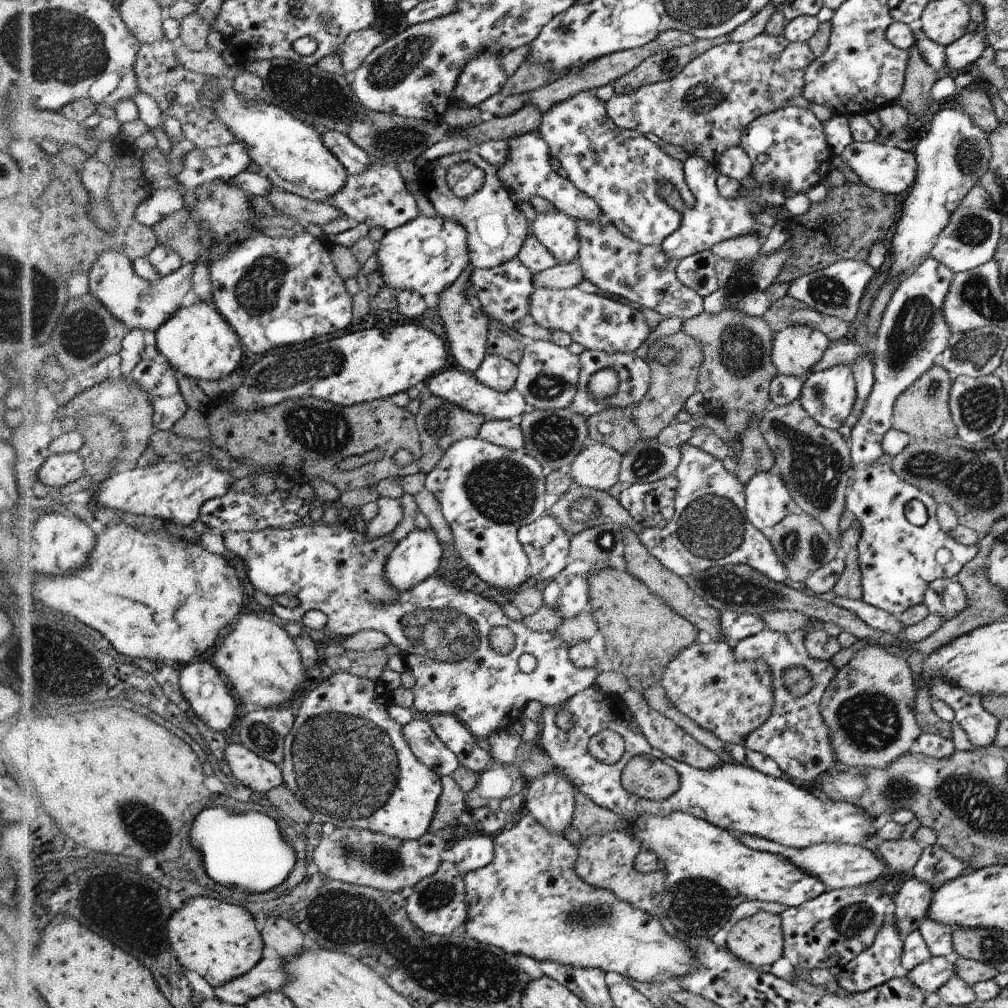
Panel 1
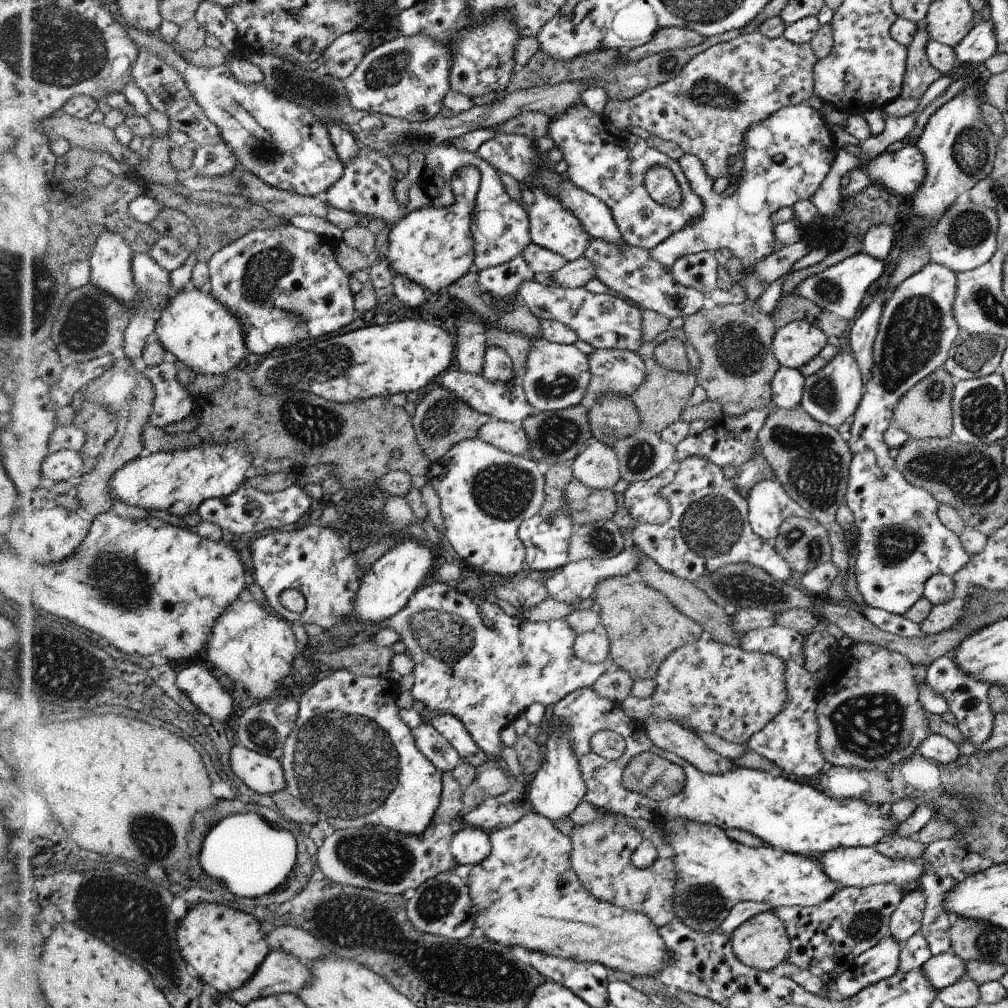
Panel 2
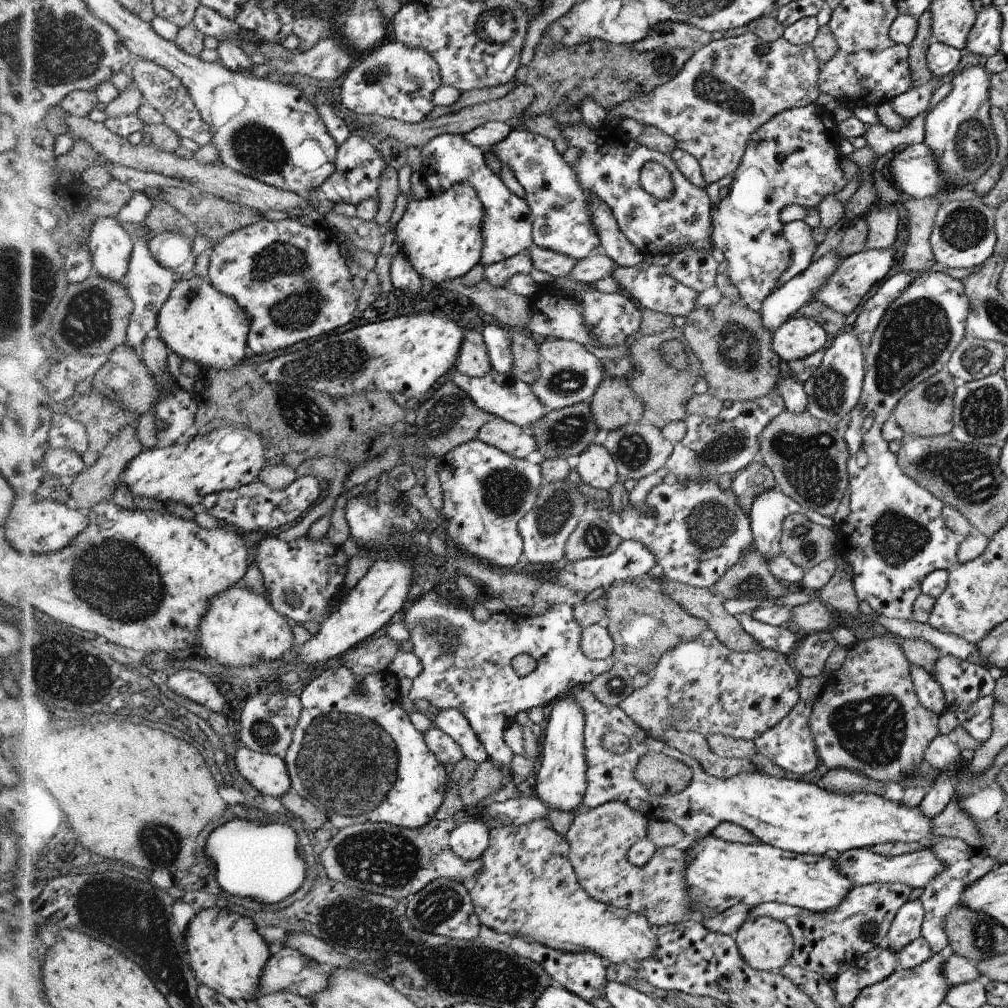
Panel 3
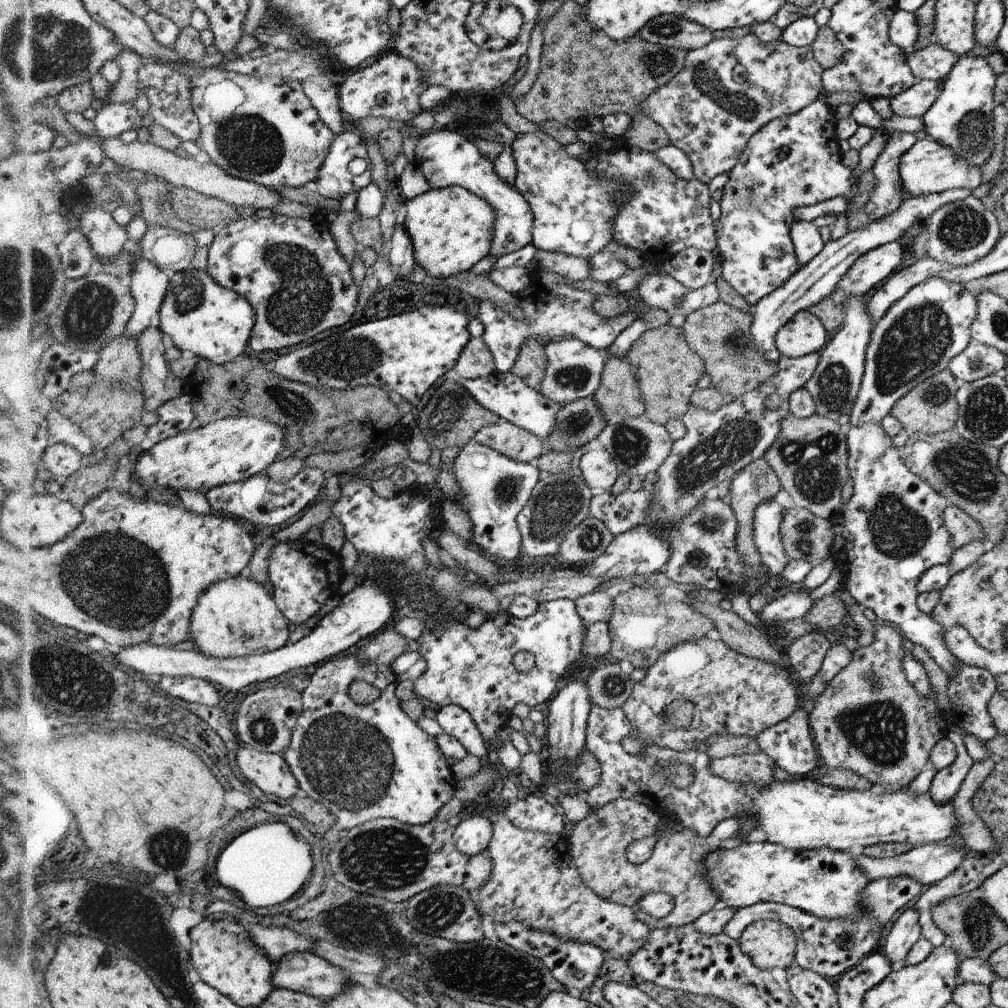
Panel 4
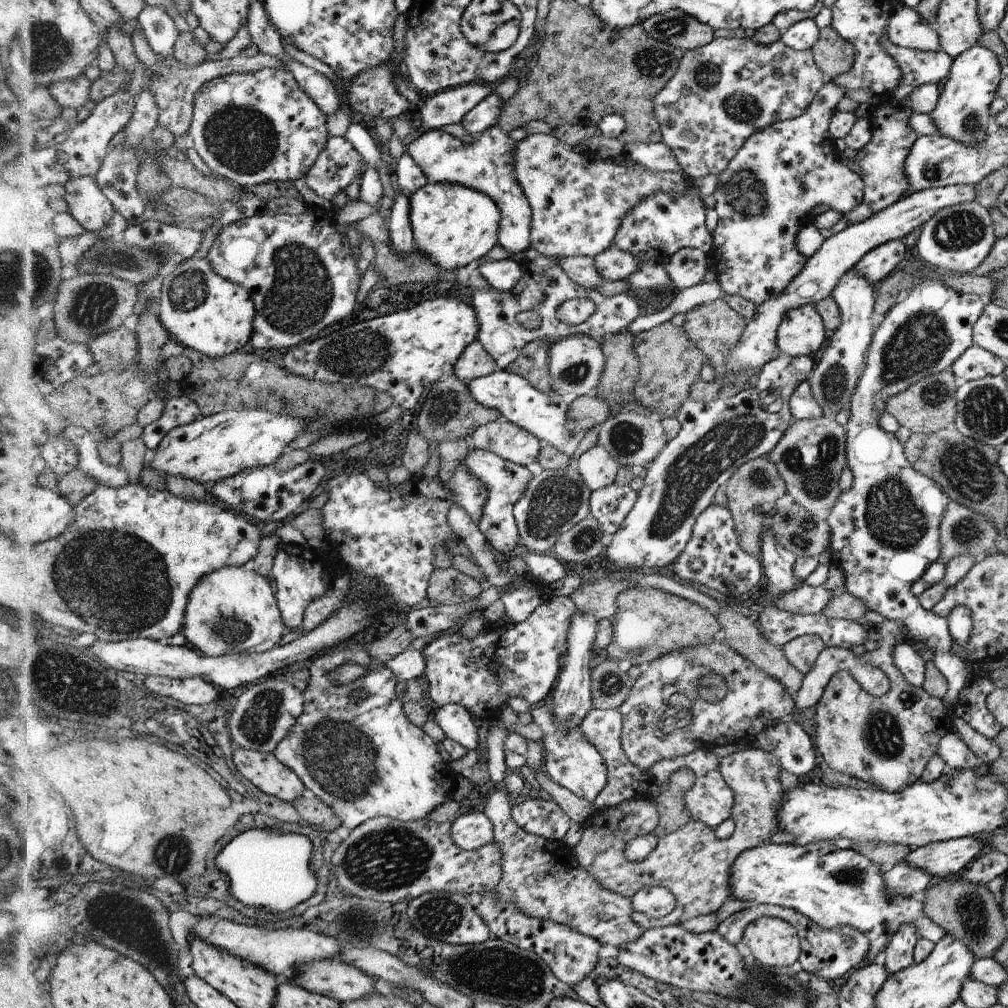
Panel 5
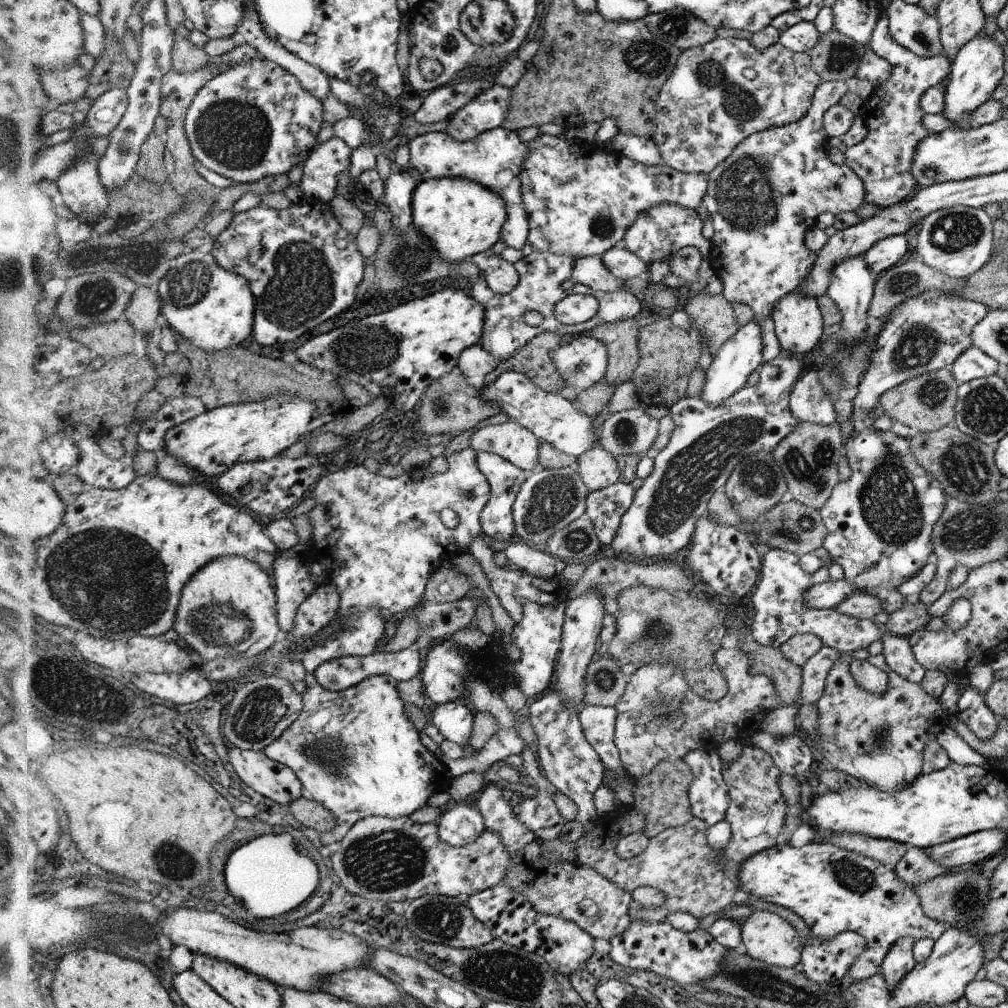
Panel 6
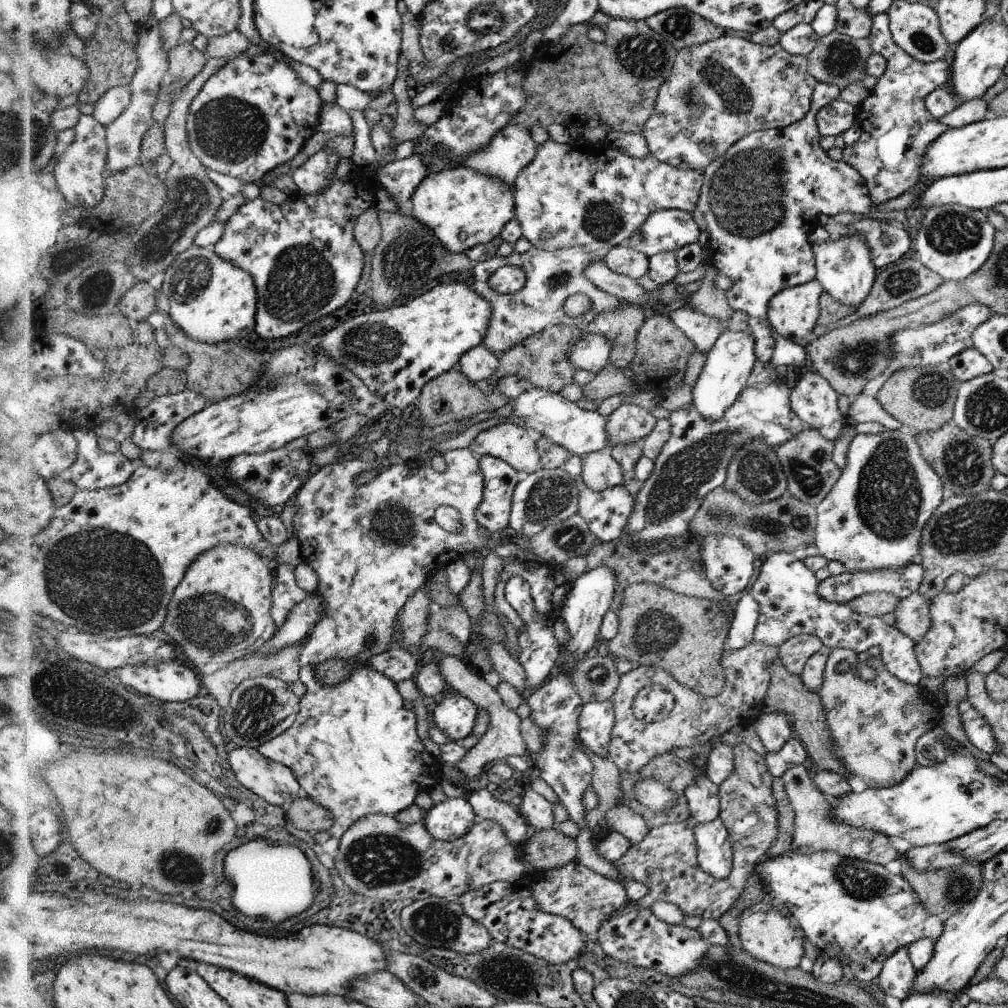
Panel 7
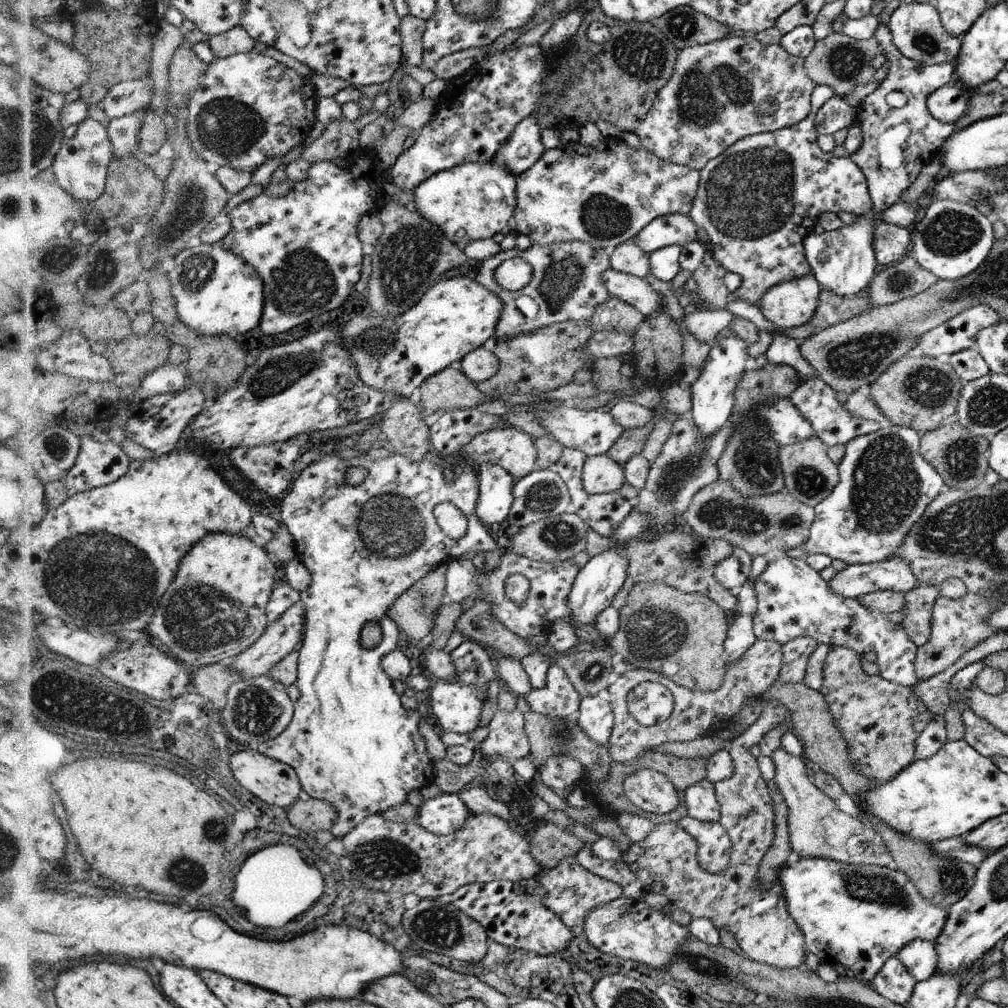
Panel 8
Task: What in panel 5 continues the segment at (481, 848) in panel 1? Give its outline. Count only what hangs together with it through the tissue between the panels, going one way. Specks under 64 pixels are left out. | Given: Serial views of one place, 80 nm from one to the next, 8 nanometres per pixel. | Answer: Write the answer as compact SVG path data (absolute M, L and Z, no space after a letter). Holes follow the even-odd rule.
M470 812L452 822L451 831L456 845L466 851L477 851L493 842L493 821L485 813Z

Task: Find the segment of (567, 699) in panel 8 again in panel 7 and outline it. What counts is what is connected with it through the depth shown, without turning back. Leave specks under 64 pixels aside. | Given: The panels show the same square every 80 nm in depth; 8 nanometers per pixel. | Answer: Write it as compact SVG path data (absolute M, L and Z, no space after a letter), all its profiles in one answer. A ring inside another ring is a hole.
M562 672L555 674L550 681L542 685L542 688L534 690L527 703L530 706L530 718L541 728L545 736L545 743L537 755L537 762L534 766L538 768L540 778L543 778L544 782L553 788L560 802L565 806L569 818L579 826L576 838L578 854L575 860L606 878L624 884L630 902L635 902L644 898L649 893L649 888L636 881L626 883L626 880L619 876L616 867L595 851L594 832L589 827L586 818L587 808L583 803L583 794L586 789L591 790L592 788L594 765L578 734L579 716L583 703L573 682Z

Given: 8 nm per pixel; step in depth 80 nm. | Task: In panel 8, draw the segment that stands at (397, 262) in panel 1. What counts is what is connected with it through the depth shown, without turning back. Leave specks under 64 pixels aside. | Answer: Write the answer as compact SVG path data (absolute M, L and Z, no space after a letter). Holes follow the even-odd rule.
M464 163L437 172L414 190L416 212L428 222L434 223L458 248L464 250L472 240L492 238L498 232L506 232L517 206L517 176L498 163Z

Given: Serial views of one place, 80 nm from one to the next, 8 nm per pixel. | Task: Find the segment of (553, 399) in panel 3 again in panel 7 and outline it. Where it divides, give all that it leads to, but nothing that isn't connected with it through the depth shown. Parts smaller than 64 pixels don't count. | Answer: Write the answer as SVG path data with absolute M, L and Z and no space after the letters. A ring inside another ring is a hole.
M587 330L578 344L568 354L569 363L578 370L600 372L609 362L611 343L602 335L593 335Z

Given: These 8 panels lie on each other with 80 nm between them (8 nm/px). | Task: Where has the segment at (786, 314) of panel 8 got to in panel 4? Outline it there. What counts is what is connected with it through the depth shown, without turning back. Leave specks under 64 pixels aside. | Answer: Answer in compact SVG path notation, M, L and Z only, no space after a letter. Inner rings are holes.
M798 311L775 336L775 345L782 357L800 358L818 353L826 344L826 328L813 313Z

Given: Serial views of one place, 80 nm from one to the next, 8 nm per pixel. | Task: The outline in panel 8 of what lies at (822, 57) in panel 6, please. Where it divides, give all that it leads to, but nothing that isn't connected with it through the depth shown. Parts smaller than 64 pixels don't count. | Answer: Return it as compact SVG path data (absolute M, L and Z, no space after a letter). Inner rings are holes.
M831 32L826 38L816 40L817 46L812 54L805 59L805 68L808 75L816 84L832 87L838 93L838 97L848 94L858 85L868 84L873 80L875 73L872 67L872 59L881 53L878 41L871 39L853 39L840 32Z

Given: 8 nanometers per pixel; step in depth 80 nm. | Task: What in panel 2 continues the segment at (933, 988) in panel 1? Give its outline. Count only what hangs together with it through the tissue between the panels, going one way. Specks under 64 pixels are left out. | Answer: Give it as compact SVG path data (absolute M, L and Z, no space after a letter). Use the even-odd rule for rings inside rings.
M952 951L940 955L933 954L919 969L938 991L966 976L965 962Z

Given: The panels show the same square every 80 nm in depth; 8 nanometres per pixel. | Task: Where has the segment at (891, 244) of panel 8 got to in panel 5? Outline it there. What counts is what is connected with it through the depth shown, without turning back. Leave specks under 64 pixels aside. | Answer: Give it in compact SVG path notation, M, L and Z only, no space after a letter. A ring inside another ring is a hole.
M900 239L888 241L867 252L853 269L870 283L881 282L895 271L906 250L907 247Z

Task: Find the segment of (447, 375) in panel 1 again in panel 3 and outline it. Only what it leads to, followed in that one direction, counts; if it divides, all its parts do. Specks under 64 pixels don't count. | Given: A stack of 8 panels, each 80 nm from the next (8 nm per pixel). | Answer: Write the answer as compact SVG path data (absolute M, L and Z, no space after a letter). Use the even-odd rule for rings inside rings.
M457 371L452 376L451 382L463 390L479 409L525 429L531 424L541 422L548 412L545 405L540 402L540 398L532 392L530 385L516 379L512 374L501 375L490 372L481 377L469 377Z

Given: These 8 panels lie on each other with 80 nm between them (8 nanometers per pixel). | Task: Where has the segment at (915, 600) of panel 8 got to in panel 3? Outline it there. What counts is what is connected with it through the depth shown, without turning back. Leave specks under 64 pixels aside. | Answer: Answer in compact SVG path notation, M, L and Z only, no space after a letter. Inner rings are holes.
M890 633L867 641L856 642L848 648L848 658L840 670L827 677L822 692L813 703L812 727L822 762L829 768L847 768L863 772L873 781L902 784L920 768L930 740L938 734L938 713L927 709L916 698L916 686L910 680L909 657L893 640Z

